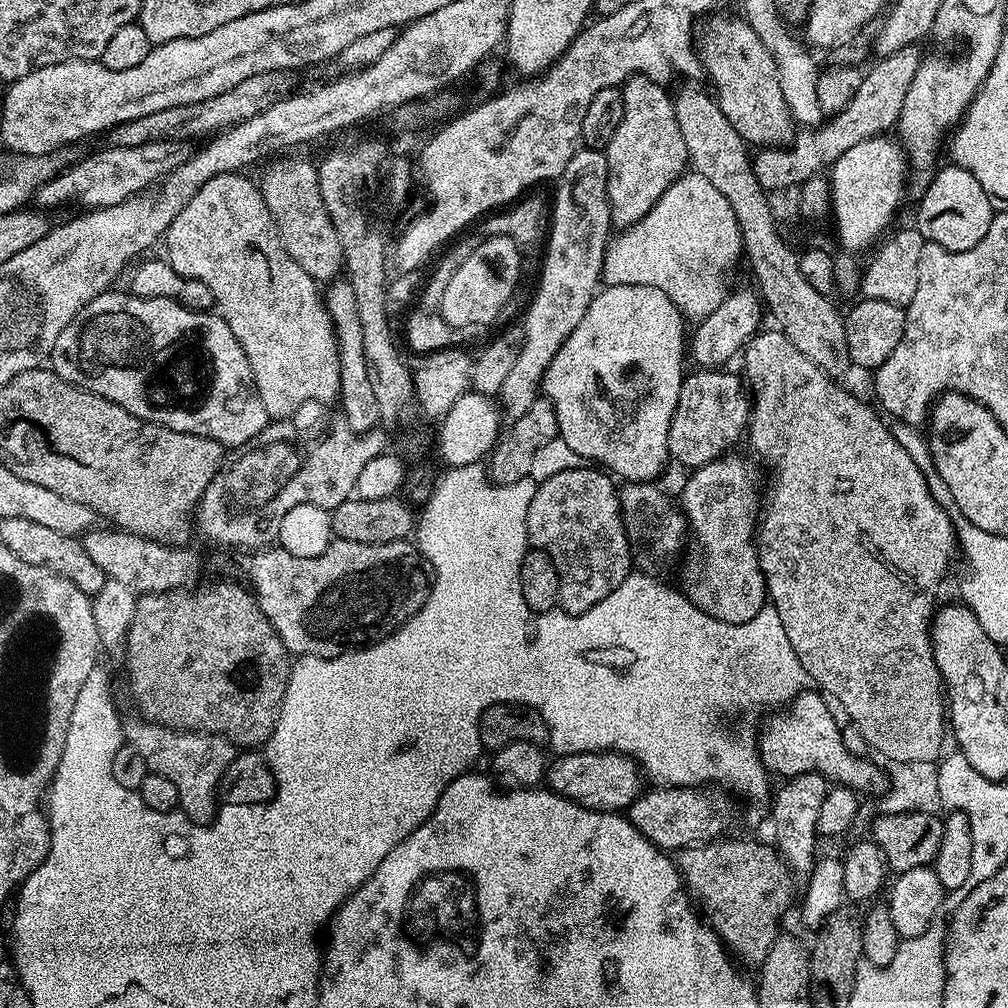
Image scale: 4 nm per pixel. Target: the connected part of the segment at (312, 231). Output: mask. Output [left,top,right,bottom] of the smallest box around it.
[258,158,344,282]

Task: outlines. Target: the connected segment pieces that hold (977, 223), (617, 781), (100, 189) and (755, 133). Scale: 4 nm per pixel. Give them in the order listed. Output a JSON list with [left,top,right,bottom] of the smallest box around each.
[[915,163,994,252],[546,752,642,813],[34,140,194,210],[694,15,796,147]]

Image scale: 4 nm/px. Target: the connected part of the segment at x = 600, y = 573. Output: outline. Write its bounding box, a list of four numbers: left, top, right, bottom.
[526,467,634,614]

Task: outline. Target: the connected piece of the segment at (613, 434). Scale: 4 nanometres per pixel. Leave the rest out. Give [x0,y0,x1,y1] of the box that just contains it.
[542,284,686,484]

